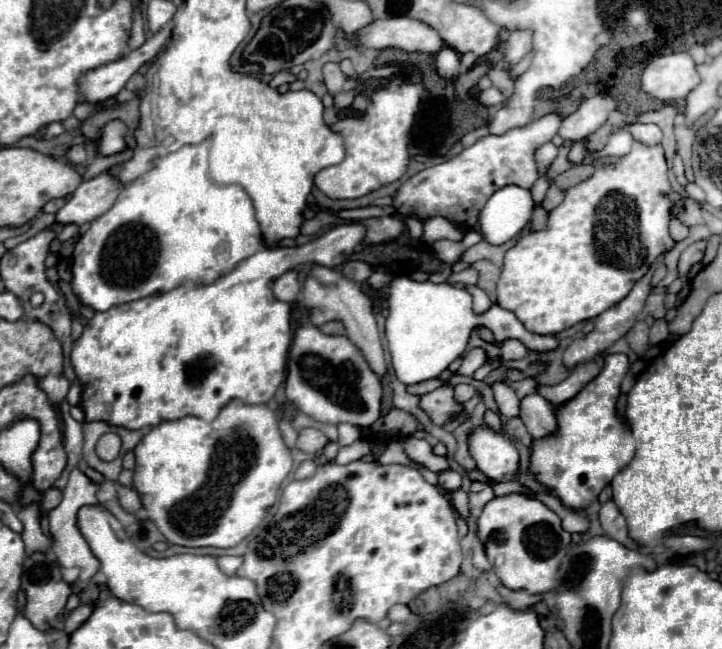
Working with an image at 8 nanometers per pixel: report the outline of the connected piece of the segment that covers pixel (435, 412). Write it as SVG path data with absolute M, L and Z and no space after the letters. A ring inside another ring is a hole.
M442 385L440 389L426 393L420 397L420 407L426 411L426 415L432 419L434 425L446 425L454 417L462 413L462 405L452 397L452 387Z

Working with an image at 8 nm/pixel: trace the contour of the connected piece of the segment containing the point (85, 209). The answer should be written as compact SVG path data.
M106 173L90 181L82 181L82 185L74 191L66 205L56 213L56 221L64 225L84 225L88 221L94 221L102 213L106 213L110 205L114 205L120 189L122 185Z

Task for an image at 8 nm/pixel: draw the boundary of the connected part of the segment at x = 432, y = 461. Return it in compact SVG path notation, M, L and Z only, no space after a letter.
M406 437L404 439L404 449L406 449L406 455L410 457L410 461L414 465L422 465L422 467L428 467L430 471L434 473L440 473L448 467L448 461L446 457L438 457L434 451L432 451L432 445L424 439L414 439L414 437Z

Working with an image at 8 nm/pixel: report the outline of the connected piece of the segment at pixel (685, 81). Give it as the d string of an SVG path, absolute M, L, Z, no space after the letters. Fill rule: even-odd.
M686 51L660 55L642 73L642 89L660 101L686 99L698 83L696 63Z

